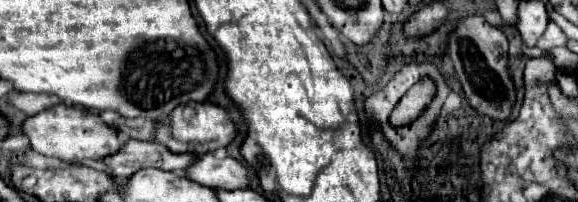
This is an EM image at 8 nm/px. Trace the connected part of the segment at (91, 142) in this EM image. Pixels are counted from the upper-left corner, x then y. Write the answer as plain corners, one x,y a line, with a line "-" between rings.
56,104
52,108
46,108
30,118
24,120
22,124
22,134
28,136
30,148
38,154
44,156
54,156
64,162
80,162
80,160
102,160
104,156
114,154
114,150
120,148
118,132
104,124
98,114
66,106
66,104

